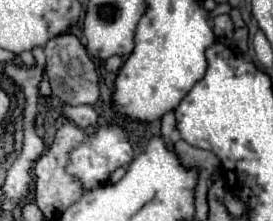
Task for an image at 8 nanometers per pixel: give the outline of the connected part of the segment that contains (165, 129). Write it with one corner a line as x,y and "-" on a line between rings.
168,112
162,116
162,138
166,138
166,142
172,142
172,132
176,128
176,120
174,120
174,112

